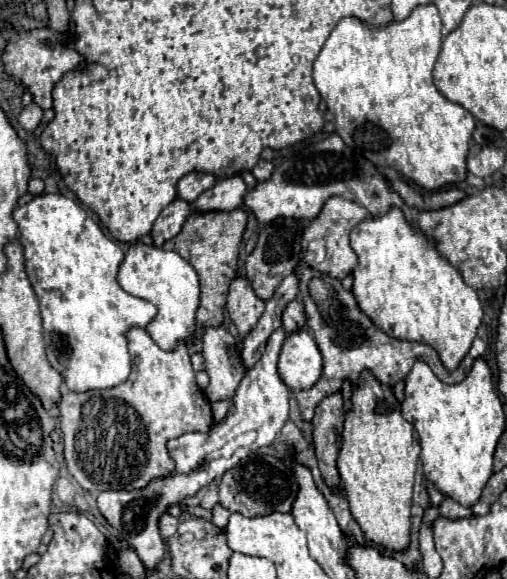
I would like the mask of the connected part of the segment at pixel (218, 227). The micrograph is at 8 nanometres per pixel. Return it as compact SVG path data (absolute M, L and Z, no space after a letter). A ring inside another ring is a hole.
M242 209L190 213L186 223L182 225L182 231L174 239L164 243L166 251L174 251L182 259L186 259L200 277L202 297L196 313L196 321L200 327L216 327L216 325L222 325L224 321L226 293L238 269L238 247L240 247L244 227L246 227L246 213Z

